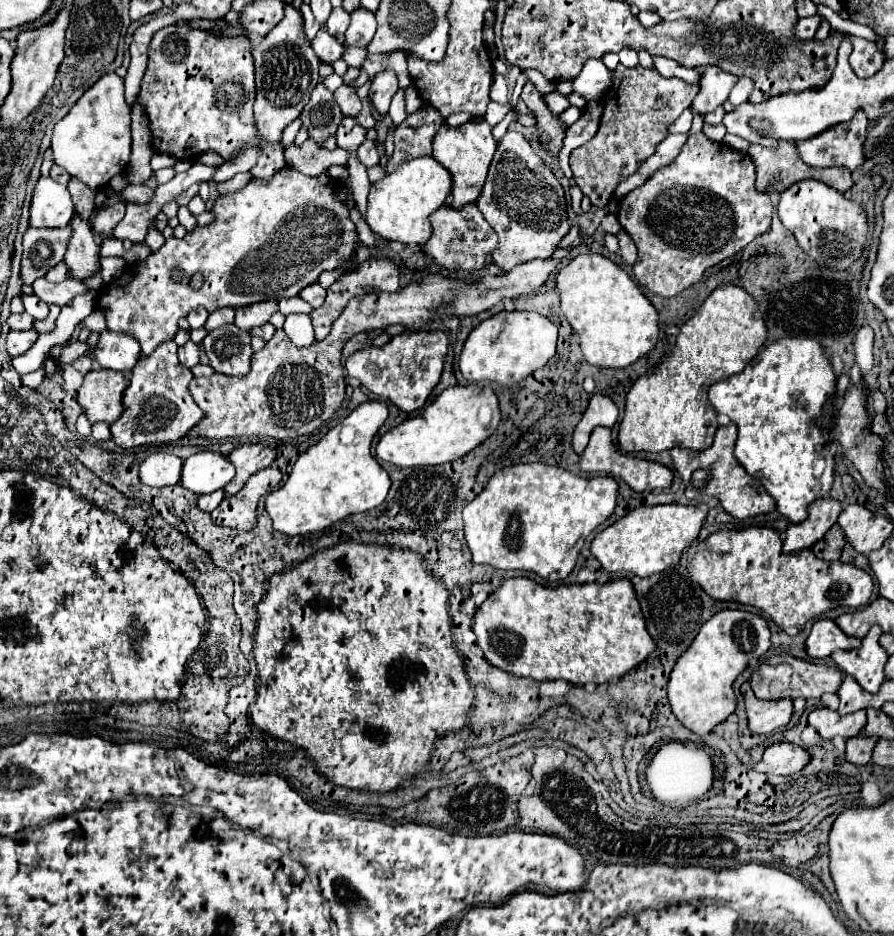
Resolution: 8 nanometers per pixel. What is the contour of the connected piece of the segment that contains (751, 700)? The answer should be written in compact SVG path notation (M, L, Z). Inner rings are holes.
M749 682L741 684L741 694L745 700L745 712L749 720L749 730L753 734L773 734L787 726L793 714L793 702L783 700L757 700L749 688Z

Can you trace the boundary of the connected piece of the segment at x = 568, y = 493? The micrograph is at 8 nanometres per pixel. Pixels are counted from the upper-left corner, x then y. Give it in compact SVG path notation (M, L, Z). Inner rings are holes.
M515 464L497 470L483 492L463 508L465 540L473 554L475 564L489 564L501 570L527 570L535 572L549 582L569 576L585 538L603 524L615 510L617 482L611 476L575 476L559 466L547 464Z

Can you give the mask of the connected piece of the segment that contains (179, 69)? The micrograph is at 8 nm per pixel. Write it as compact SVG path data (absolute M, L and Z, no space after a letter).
M171 24L161 28L149 44L149 66L141 82L137 102L149 118L151 146L157 154L169 154L177 160L193 160L201 152L215 152L223 158L245 144L255 140L253 120L255 100L255 68L251 58L251 44L245 34L241 38L213 38L209 30L191 28L187 24Z

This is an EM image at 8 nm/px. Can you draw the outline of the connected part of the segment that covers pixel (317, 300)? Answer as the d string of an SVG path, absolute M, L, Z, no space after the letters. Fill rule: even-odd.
M315 282L315 284L309 284L309 288L301 290L299 296L301 296L305 302L309 302L313 308L317 308L317 306L321 306L323 300L325 300L325 288L321 288L321 286Z

